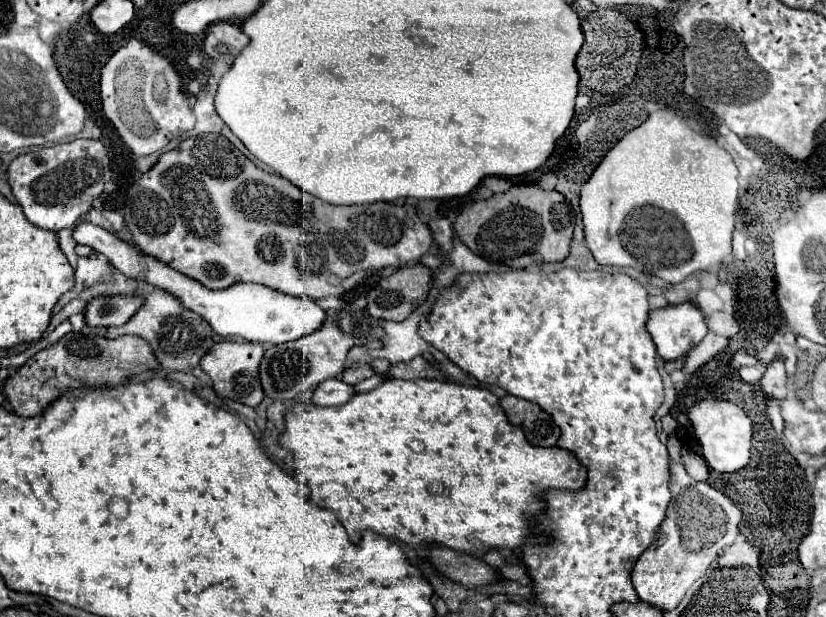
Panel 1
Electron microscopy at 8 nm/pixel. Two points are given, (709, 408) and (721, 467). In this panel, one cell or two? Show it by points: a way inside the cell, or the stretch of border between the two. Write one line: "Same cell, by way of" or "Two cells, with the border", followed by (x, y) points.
Same cell, by way of (730, 436)

